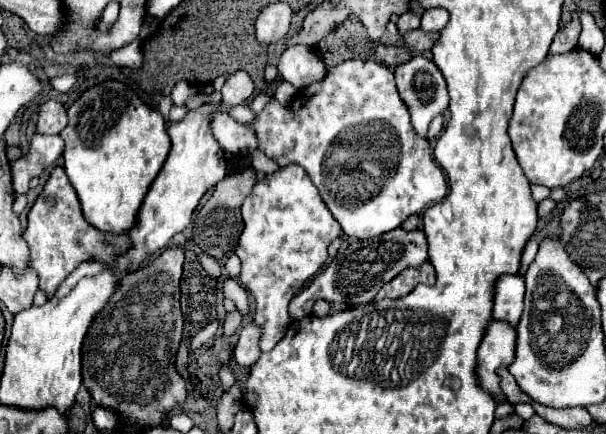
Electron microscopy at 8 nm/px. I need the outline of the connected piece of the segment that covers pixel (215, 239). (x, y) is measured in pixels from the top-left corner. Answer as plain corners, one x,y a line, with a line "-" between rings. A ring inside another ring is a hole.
244,170
244,172
236,172
224,178
224,182
220,182
220,186
216,186
214,194
210,196
210,200
196,212
194,216
194,230
192,230
192,240
212,258
222,258
226,252
232,252
238,244
238,236
242,232
242,216
240,216
240,206
244,202
244,198
252,192
252,186
256,182
256,172

